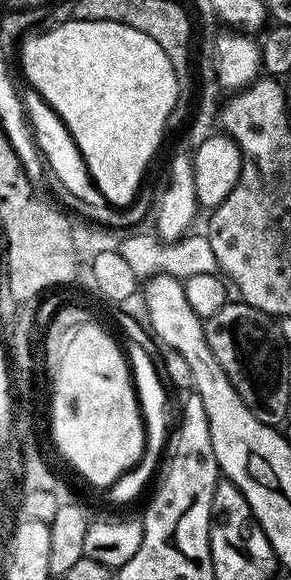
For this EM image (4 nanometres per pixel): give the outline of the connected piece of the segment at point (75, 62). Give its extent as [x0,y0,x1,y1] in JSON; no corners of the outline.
[21,20,177,208]

